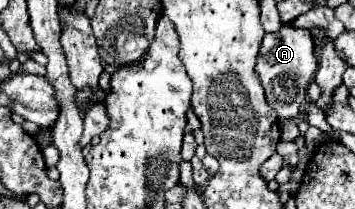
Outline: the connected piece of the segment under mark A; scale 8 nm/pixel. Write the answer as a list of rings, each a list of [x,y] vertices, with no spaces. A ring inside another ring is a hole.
[[[282,26],[278,32],[264,36],[256,62],[256,74],[260,76],[262,88],[266,92],[266,102],[276,110],[280,120],[298,118],[300,106],[306,100],[306,86],[312,82],[314,72],[316,72],[316,56],[314,56],[314,42],[308,30]]]

